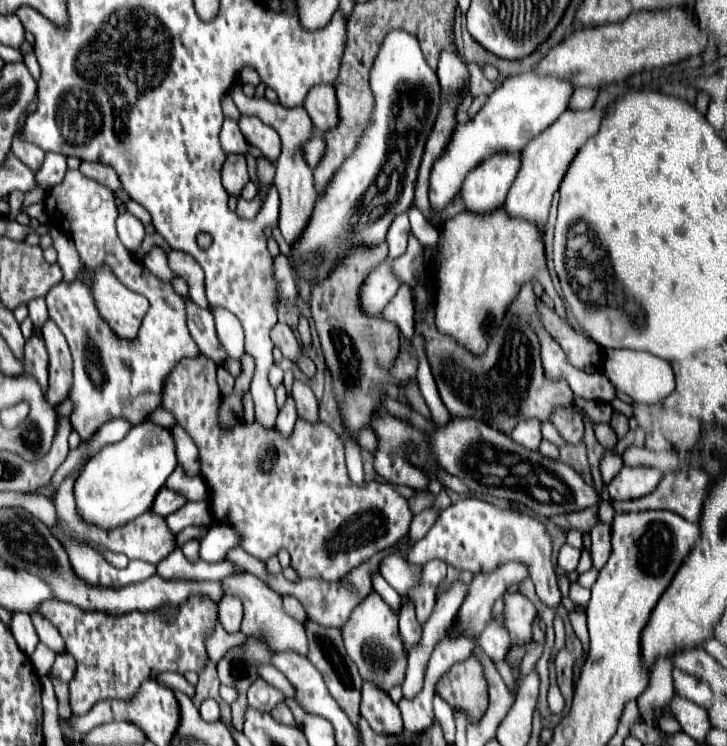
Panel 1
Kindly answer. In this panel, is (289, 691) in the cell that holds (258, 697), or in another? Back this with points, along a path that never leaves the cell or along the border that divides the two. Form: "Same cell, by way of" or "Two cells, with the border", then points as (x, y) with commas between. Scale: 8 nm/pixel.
Two cells, with the border (258, 677), (262, 678), (262, 680), (265, 680), (268, 684), (270, 684), (270, 686), (278, 688), (278, 690), (280, 690), (284, 694), (284, 697)

